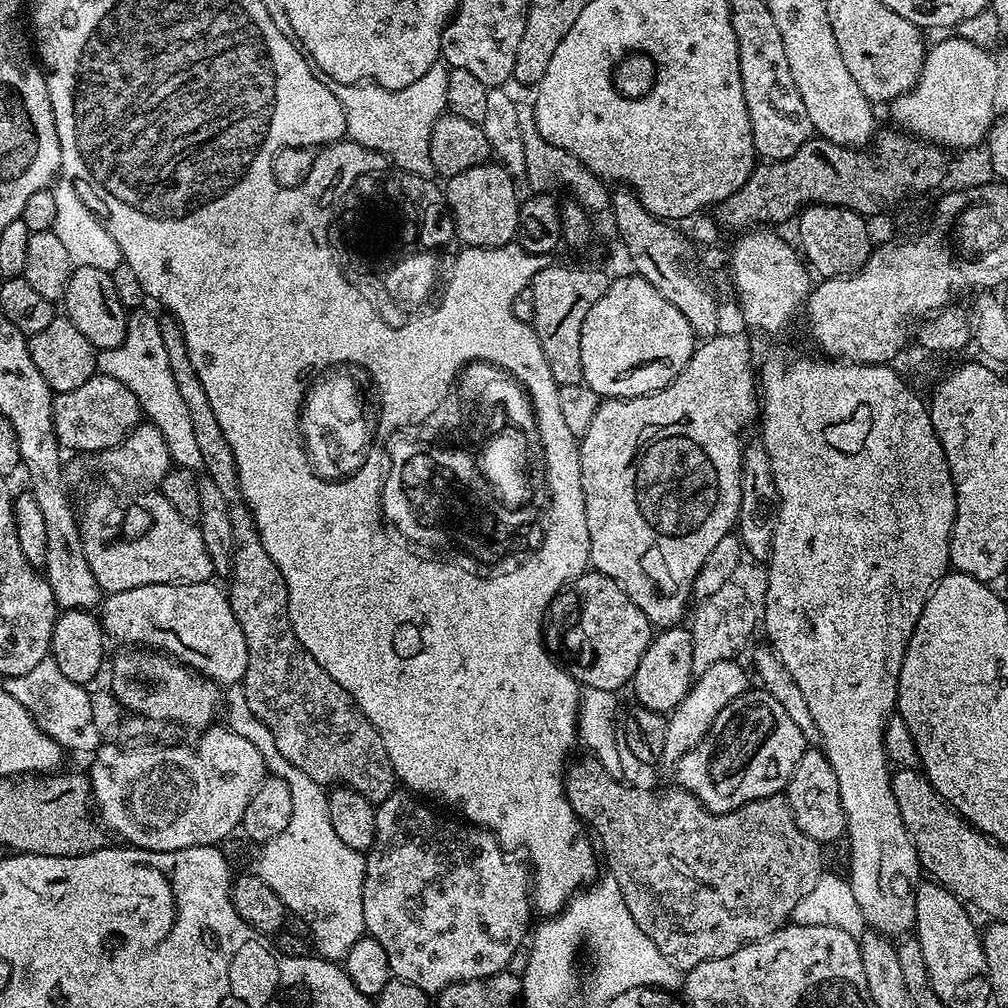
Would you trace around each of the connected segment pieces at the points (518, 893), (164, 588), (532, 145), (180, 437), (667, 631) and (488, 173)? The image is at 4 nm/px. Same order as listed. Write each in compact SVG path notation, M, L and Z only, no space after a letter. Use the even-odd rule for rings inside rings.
M393 794L386 798L376 808L376 837L372 847L366 853L364 861L364 885L362 886L362 918L367 935L372 936L382 946L388 959L389 973L395 979L404 980L407 984L421 988L429 994L439 993L447 984L456 984L461 980L481 980L483 976L493 976L509 967L512 955L520 948L524 935L528 932L528 915L533 915L534 908L530 903L530 872L523 863L507 860L505 849L491 832L479 826L464 826L468 828L452 828L444 832L440 824L419 804L419 799L411 795Z
M215 583L206 584L151 584L138 586L134 590L113 592L103 601L104 616L102 627L109 637L121 640L124 646L139 646L144 650L171 656L180 661L185 668L200 673L207 680L213 680L221 686L231 686L243 681L246 674L248 651L242 626L232 613L225 589L215 588Z
M518 100L515 108L524 145L527 187L530 186L533 193L542 194L548 190L548 184L554 180L560 180L564 185L576 190L575 201L583 205L585 211L592 214L602 211L605 213L611 207L612 193L607 183L600 177L596 177L576 155L570 154L564 147L554 146L553 143L548 143L542 138L541 132L537 128L535 105L531 101Z
M146 311L129 315L126 338L117 348L106 348L99 353L98 368L103 375L118 378L118 382L122 382L122 386L126 386L126 390L138 398L141 413L156 424L158 430L162 430L162 438L166 438L173 465L196 470L202 465L202 450L198 450L198 442L194 439L186 401L174 383L174 374L170 374L170 358L166 358L160 321Z
M677 626L675 628L665 628L657 631L655 635L653 635L652 643L648 645L646 654L642 654L642 658L638 662L638 670L632 676L630 692L636 695L635 703L639 705L639 707L668 714L678 707L679 703L686 698L693 683L692 634L687 627Z
M496 162L482 163L477 168L466 169L451 177L446 184L446 199L448 210L456 224L456 236L464 239L463 243L473 248L503 248L504 245L513 243L520 226L521 201L516 200L516 189L518 184Z

